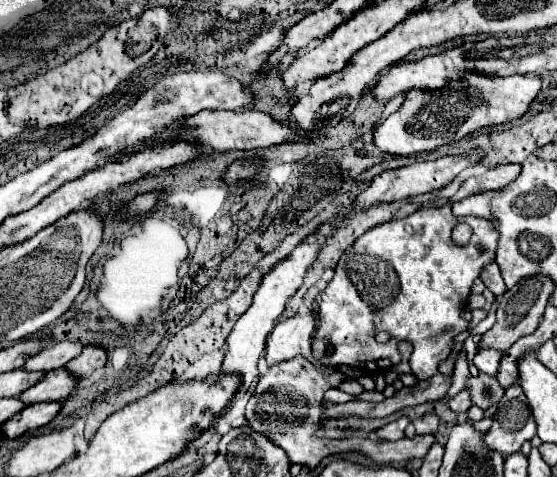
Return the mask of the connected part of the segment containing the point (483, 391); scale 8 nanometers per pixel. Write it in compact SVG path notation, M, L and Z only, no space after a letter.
M487 374L469 378L465 388L471 390L471 402L479 408L489 408L491 404L499 402L505 392L499 384L495 384L495 378Z

